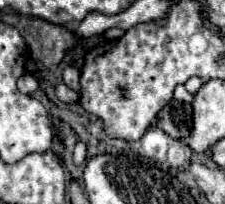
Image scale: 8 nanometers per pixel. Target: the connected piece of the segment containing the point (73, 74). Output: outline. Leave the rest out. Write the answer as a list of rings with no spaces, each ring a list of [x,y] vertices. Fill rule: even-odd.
[[[67,65],[63,69],[63,83],[75,91],[79,91],[79,69],[75,65]]]

